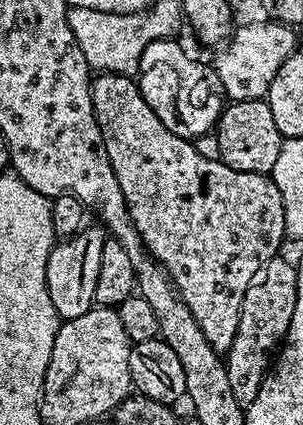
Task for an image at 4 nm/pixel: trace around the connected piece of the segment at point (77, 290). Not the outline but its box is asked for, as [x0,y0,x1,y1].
[46,224,107,319]

